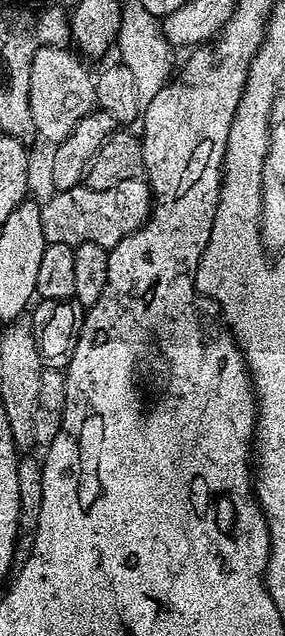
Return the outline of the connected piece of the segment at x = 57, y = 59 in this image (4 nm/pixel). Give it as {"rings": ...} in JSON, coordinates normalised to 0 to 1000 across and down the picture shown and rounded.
{"rings":[[[144,71],[112,90],[105,105],[105,181],[119,187],[119,209],[133,217],[179,225],[228,222],[274,200],[274,187],[340,170],[337,131],[326,116],[309,116],[309,108],[249,83],[249,75],[207,71]]]}

